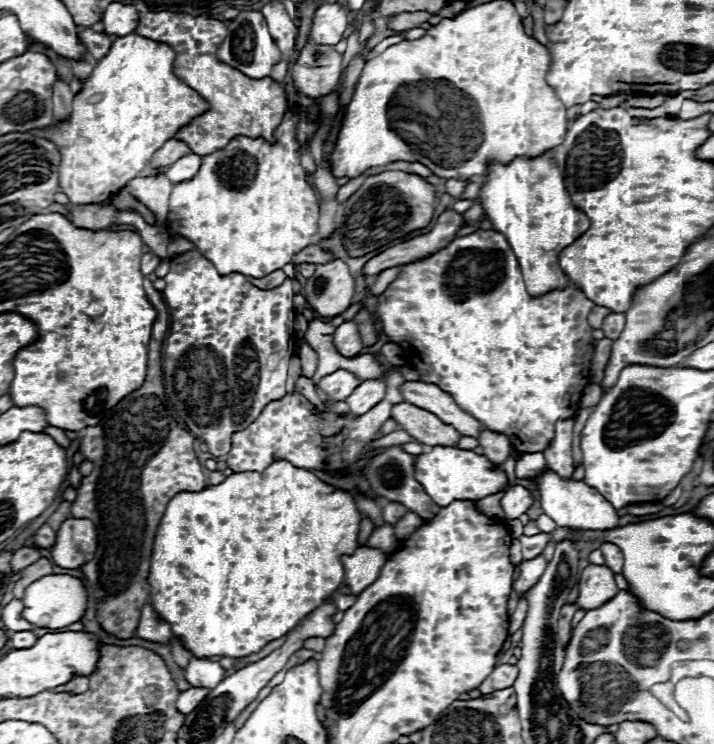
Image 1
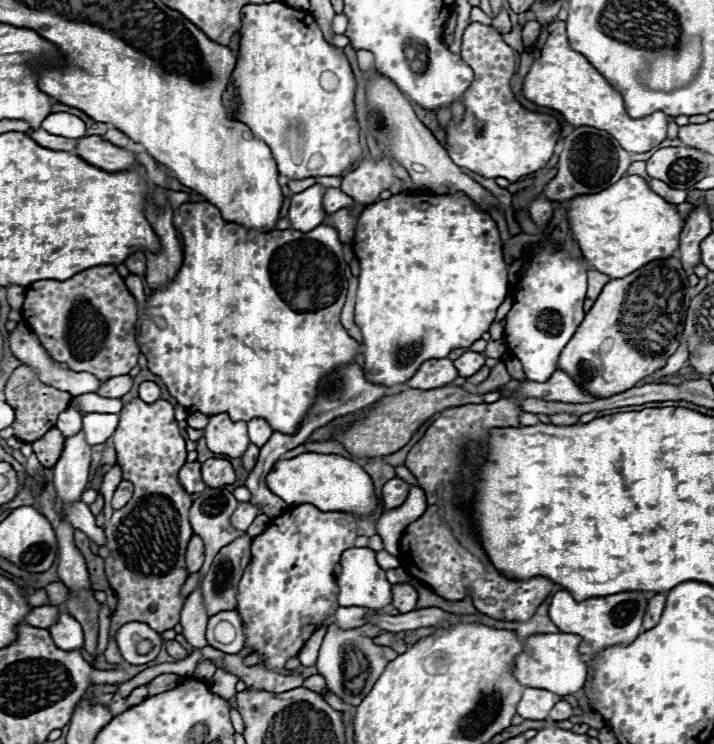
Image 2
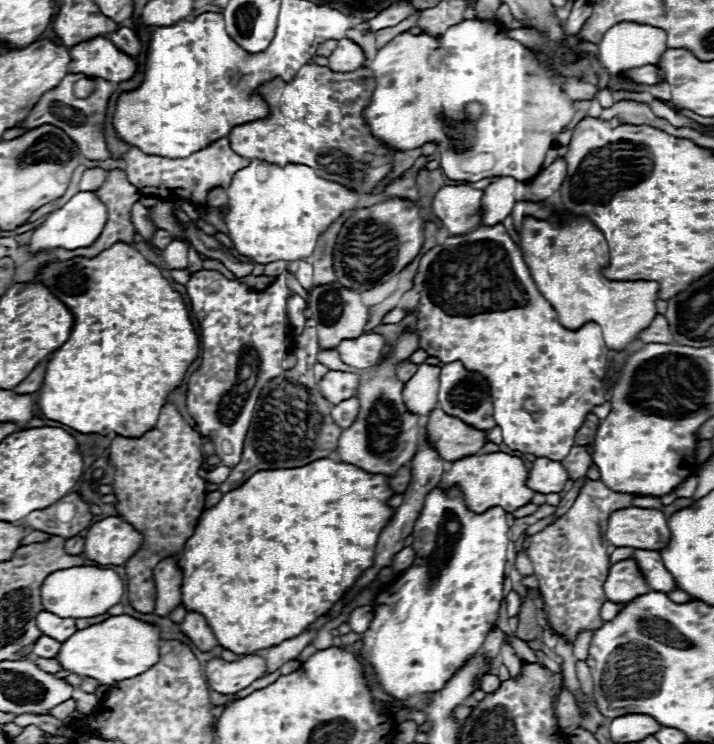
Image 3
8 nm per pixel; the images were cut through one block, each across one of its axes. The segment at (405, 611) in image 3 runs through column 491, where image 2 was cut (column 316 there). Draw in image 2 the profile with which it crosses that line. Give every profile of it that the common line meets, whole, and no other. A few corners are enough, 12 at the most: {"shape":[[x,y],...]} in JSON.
{"shape":[[288,508],[252,540],[244,648],[282,672],[340,608],[358,516]]}

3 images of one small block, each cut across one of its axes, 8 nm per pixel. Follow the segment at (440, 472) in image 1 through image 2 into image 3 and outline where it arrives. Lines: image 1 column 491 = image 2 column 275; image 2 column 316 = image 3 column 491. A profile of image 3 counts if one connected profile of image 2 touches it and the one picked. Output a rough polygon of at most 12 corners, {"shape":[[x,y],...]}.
{"shape":[[474,454],[442,474],[472,512],[530,504],[522,458]]}

